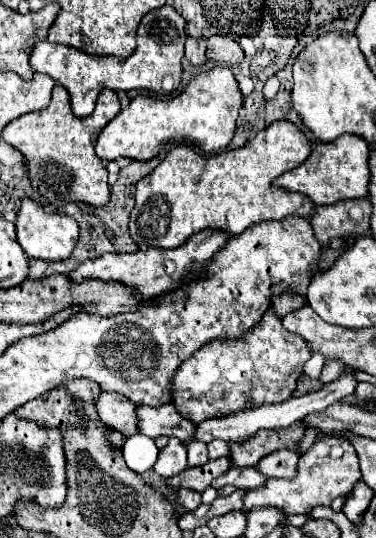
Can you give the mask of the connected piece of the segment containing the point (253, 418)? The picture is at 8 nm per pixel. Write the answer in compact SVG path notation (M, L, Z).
M343 374L337 382L327 384L323 390L313 392L313 394L305 394L299 398L289 398L283 404L263 404L259 408L249 408L243 412L235 412L231 416L219 416L219 418L211 418L199 424L199 432L195 434L195 440L201 442L211 442L211 440L225 440L225 442L245 442L249 438L253 438L259 430L279 430L279 428L287 428L291 426L295 420L303 420L307 414L311 412L321 412L325 408L329 408L331 404L343 400L345 396L351 396L355 390L357 382L351 374Z

